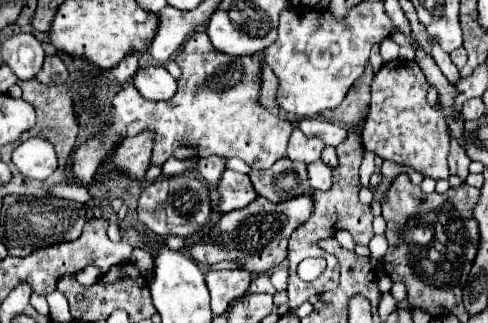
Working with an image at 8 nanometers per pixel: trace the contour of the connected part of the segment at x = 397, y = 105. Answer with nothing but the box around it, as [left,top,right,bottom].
[361,58,449,180]

